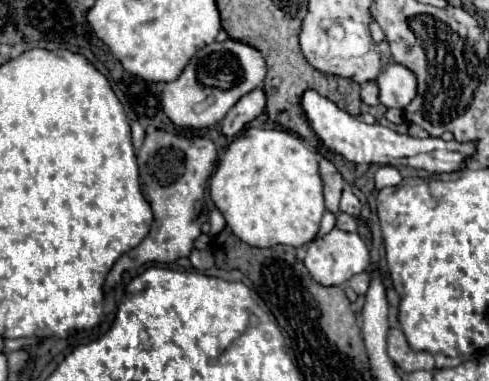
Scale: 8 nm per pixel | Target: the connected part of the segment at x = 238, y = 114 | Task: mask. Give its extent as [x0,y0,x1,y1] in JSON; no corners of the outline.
[221,88,265,138]

